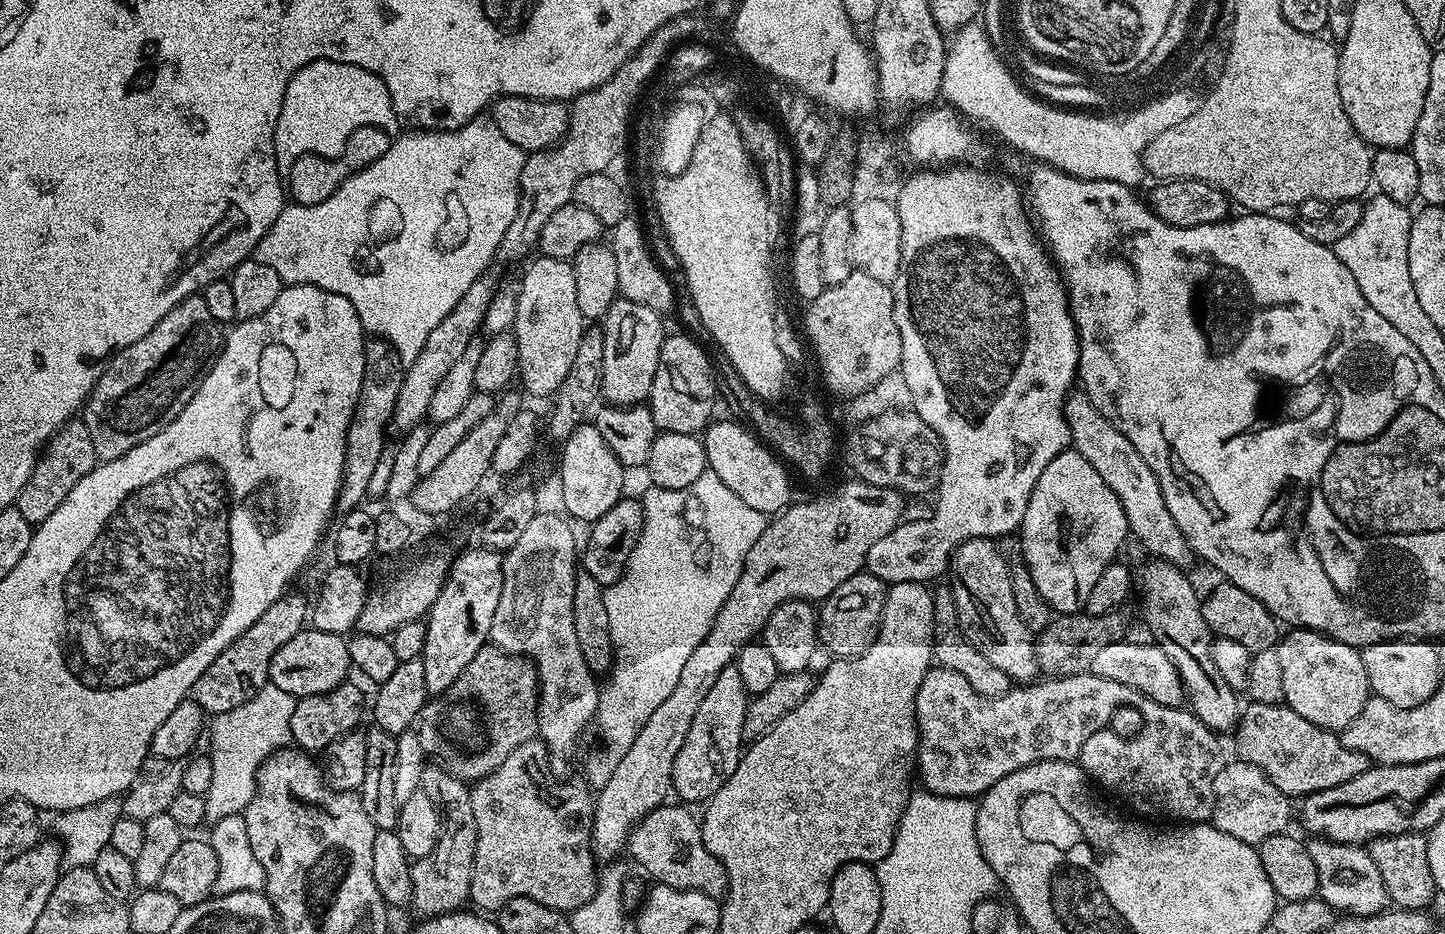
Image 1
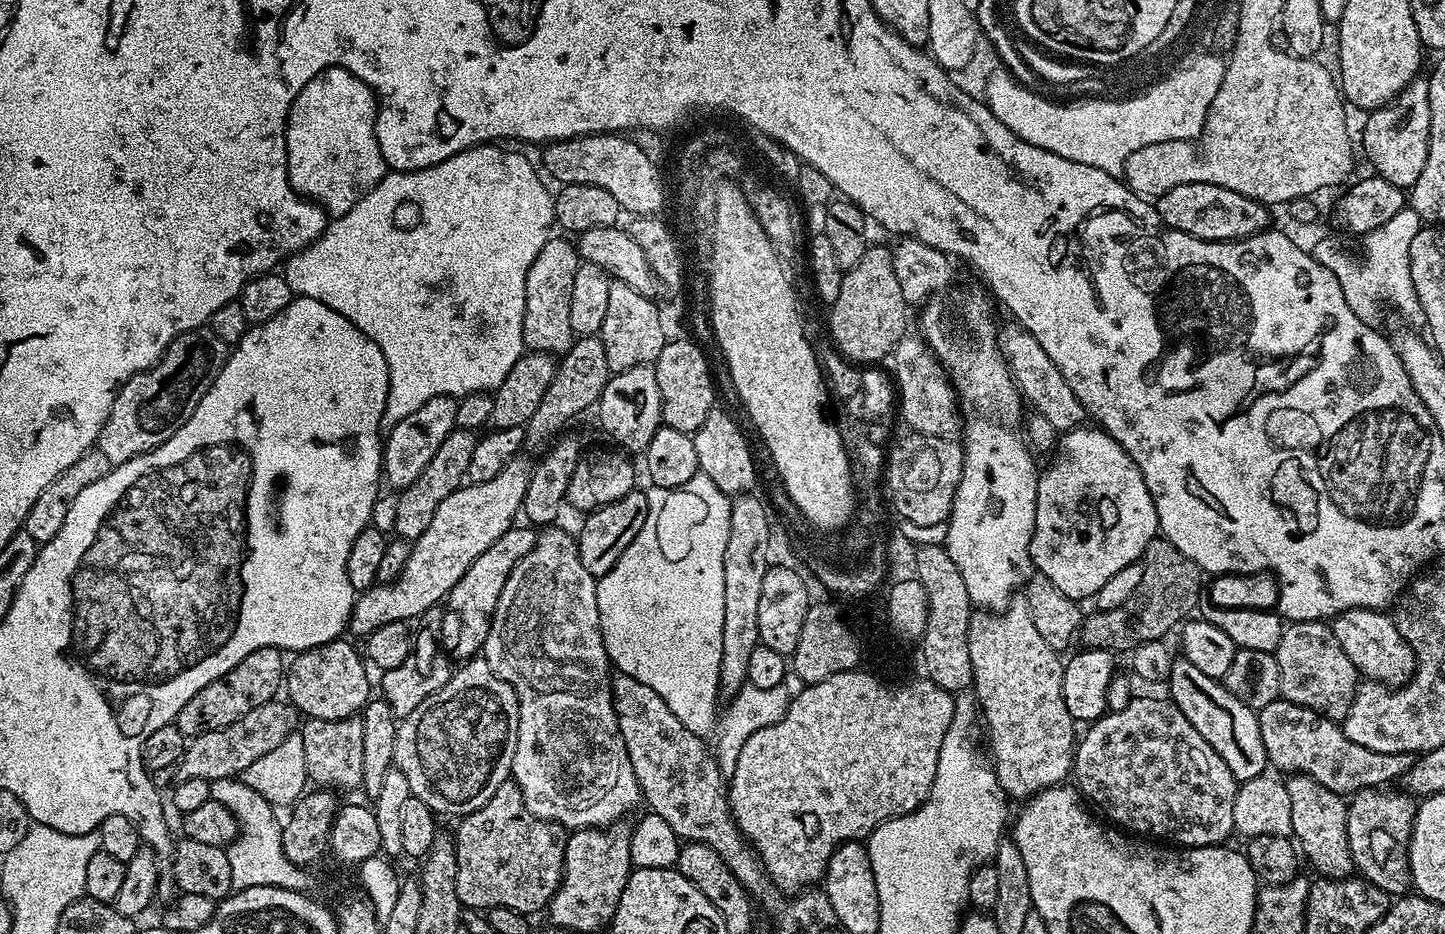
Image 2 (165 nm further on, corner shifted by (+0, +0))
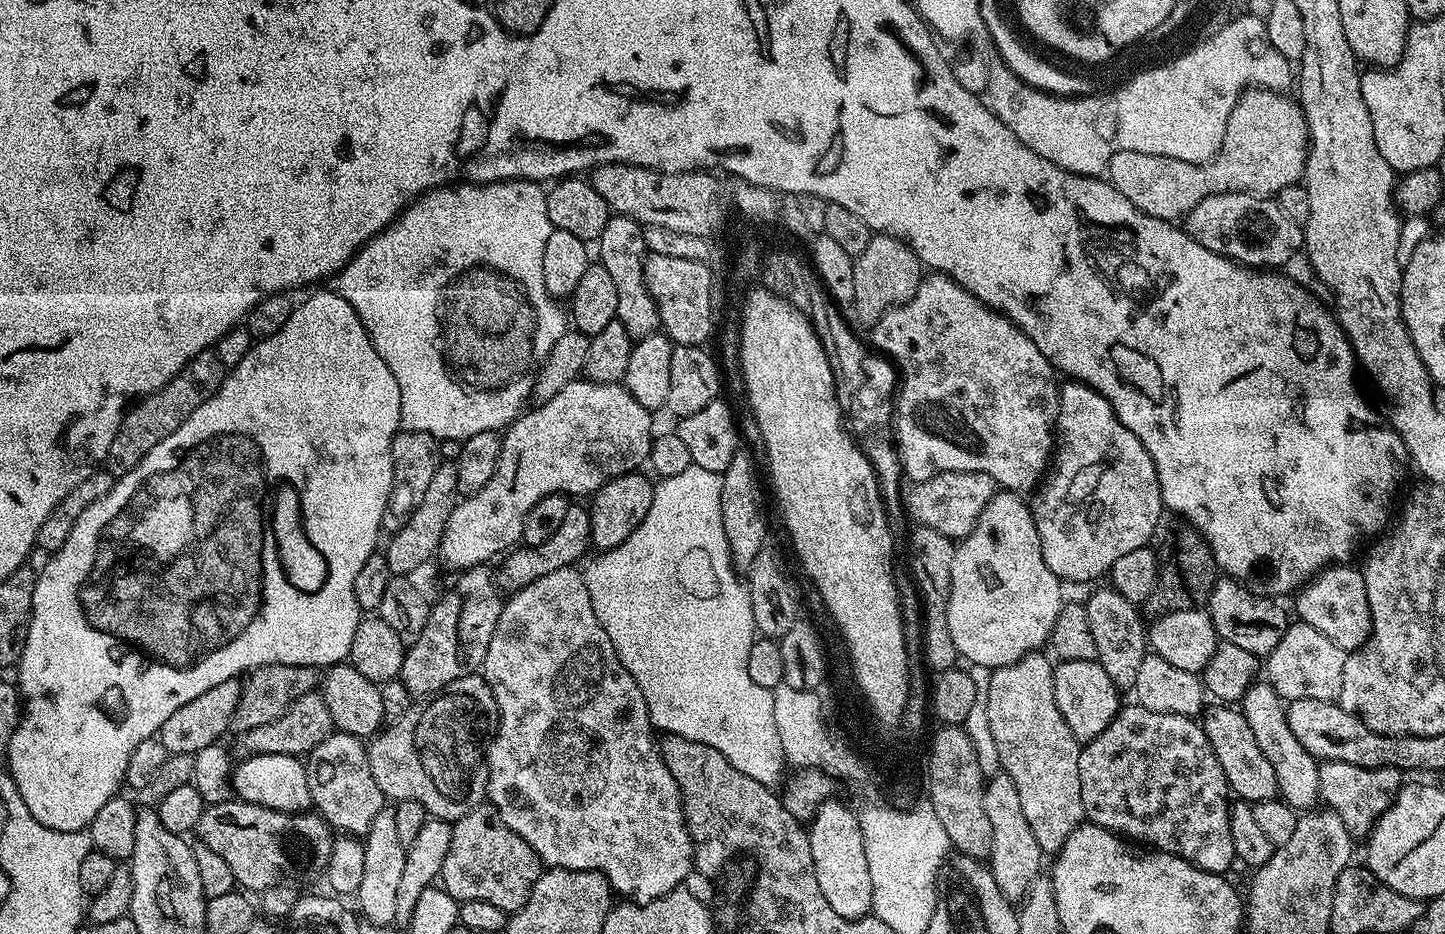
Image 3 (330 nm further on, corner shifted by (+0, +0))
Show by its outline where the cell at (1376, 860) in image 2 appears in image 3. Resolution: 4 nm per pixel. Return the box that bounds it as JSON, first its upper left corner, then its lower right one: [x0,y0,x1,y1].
[1318,760,1402,838]

